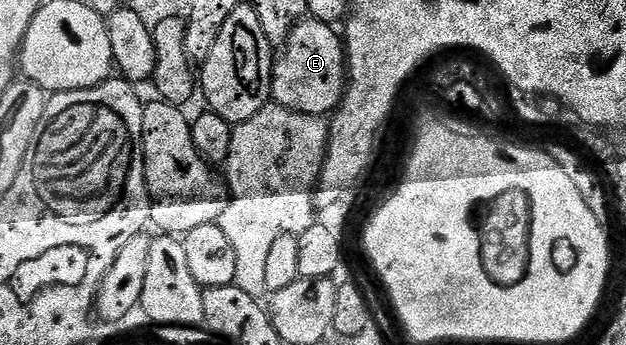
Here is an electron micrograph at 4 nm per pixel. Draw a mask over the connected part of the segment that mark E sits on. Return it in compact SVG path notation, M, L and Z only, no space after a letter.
M303 18L292 29L286 38L284 46L277 52L274 61L274 76L270 78L270 94L273 102L280 104L284 109L292 109L296 113L305 115L329 116L338 110L342 104L348 86L346 73L346 45L341 34L338 35L329 23L321 23L319 19Z

